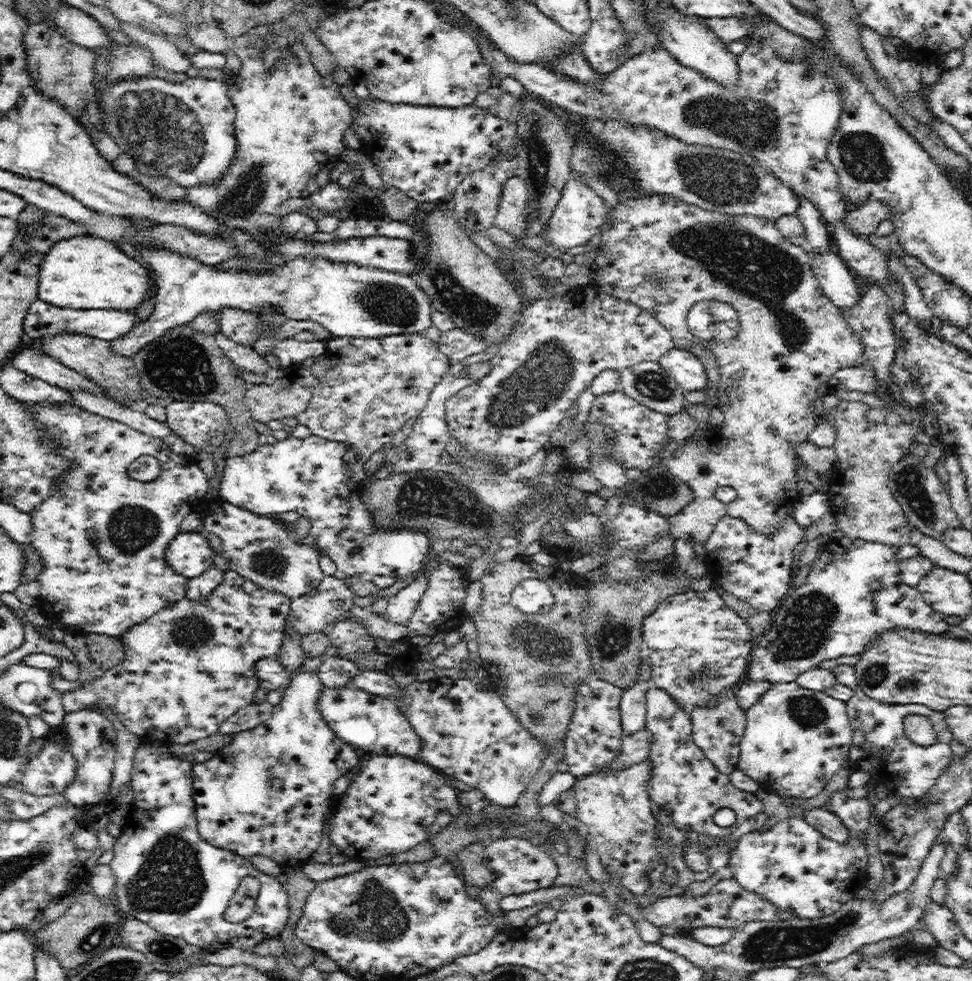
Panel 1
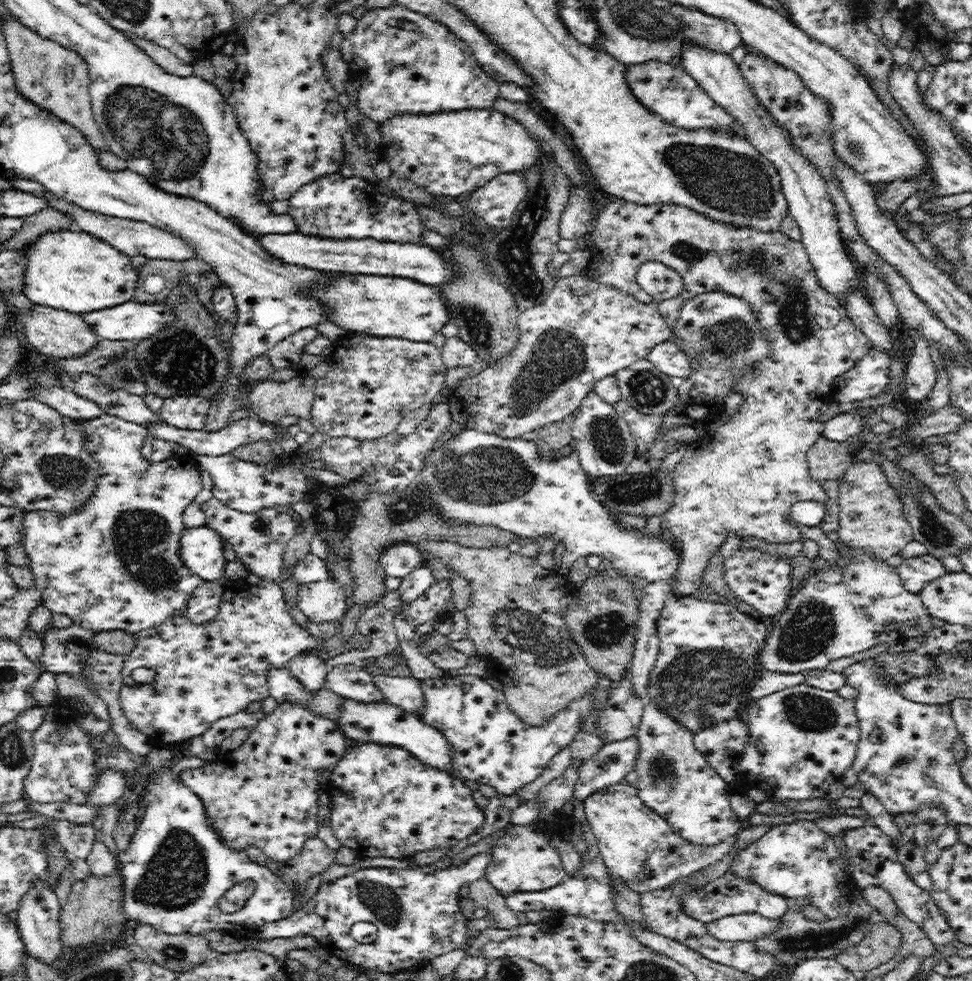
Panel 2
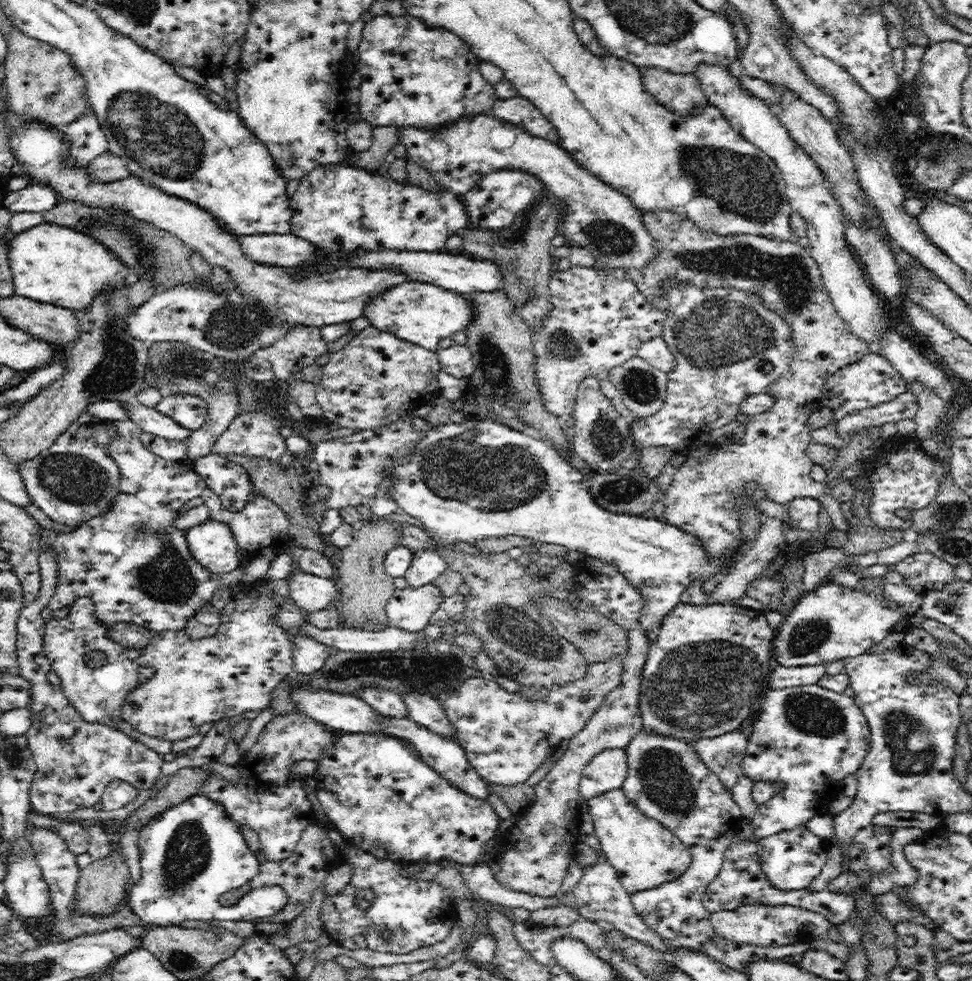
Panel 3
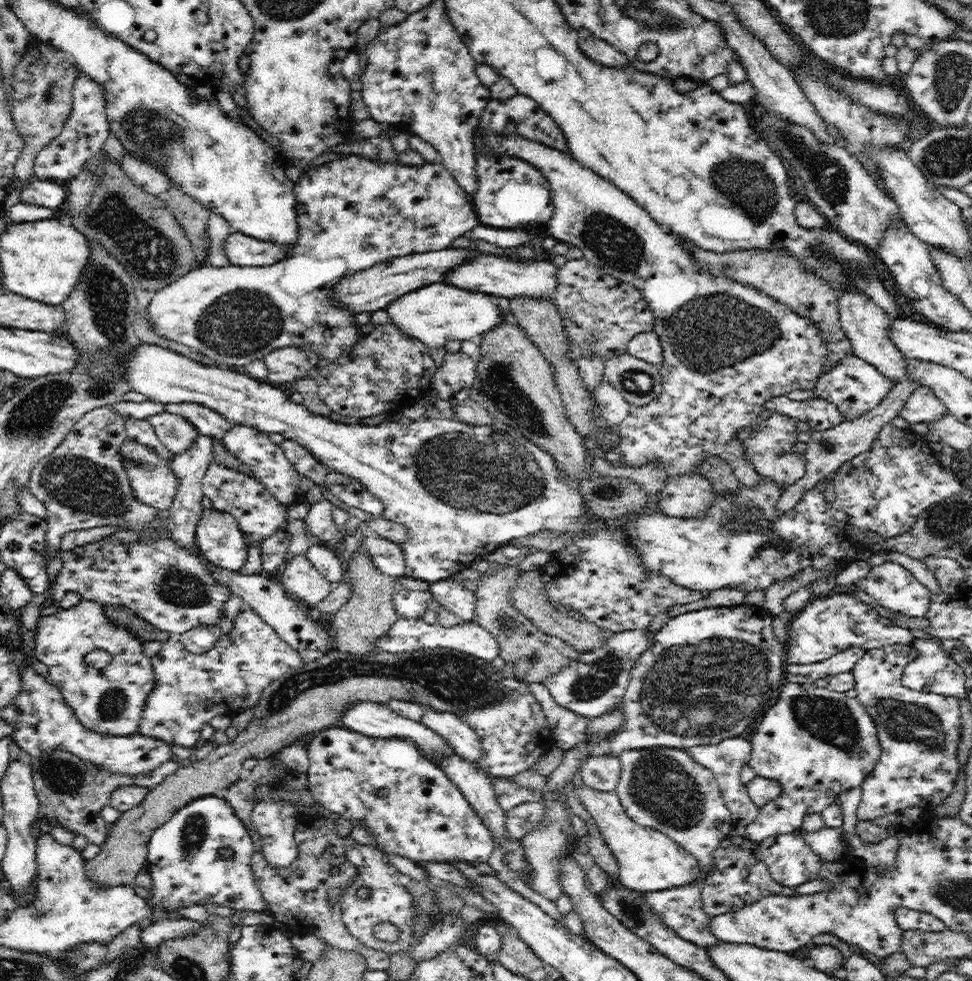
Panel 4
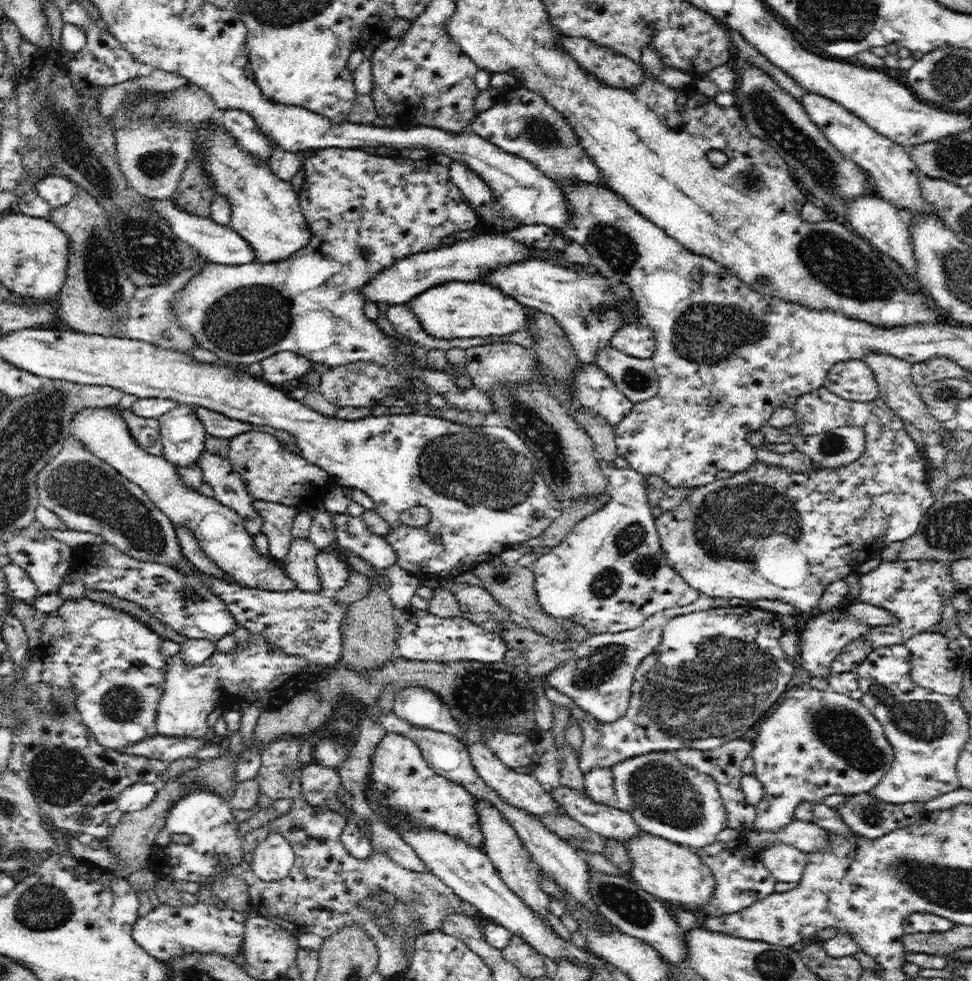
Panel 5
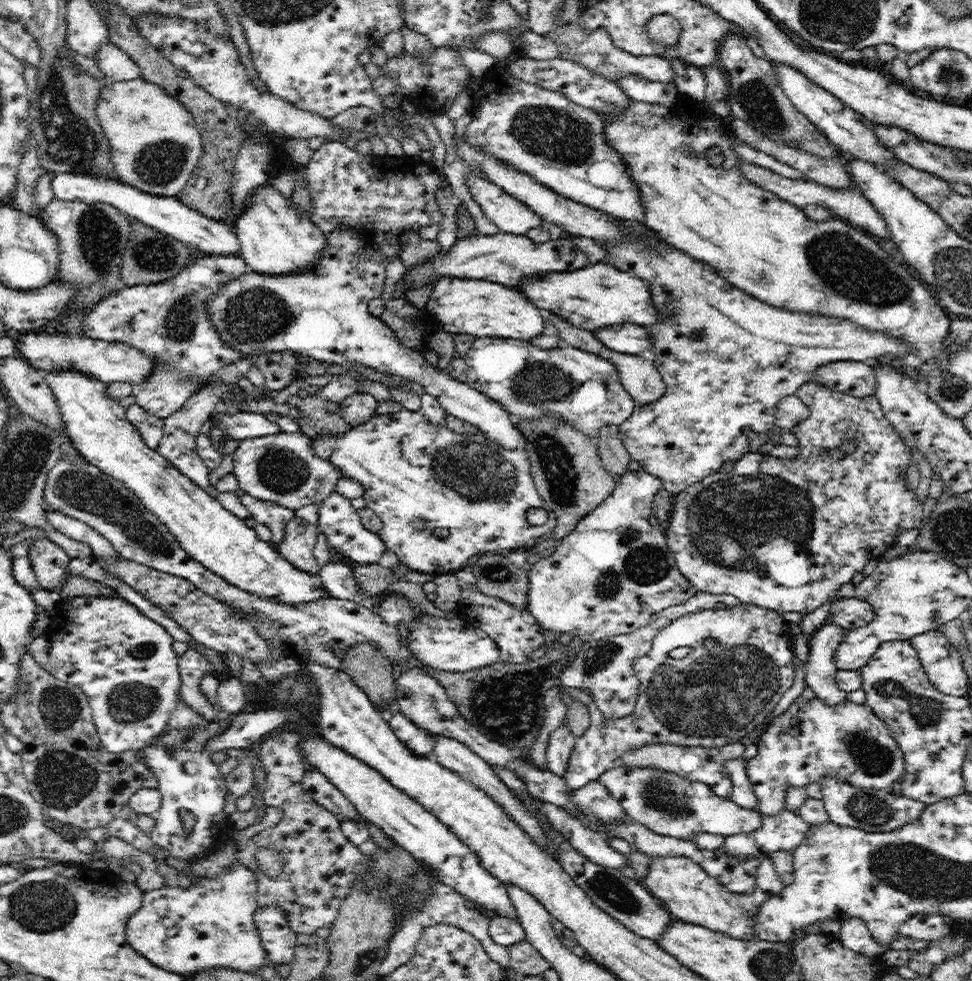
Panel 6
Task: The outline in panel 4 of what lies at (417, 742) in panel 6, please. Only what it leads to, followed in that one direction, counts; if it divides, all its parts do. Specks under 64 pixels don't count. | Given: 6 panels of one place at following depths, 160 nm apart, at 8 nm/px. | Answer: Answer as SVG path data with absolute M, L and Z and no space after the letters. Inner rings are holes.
M337 725L317 731L310 744L308 744L307 755L309 758L309 768L307 770L309 784L306 788L310 791L315 802L319 803L322 808L326 808L332 817L344 818L344 820L350 820L353 825L363 826L368 837L371 838L371 844L381 849L384 856L394 855L396 857L403 857L414 864L428 862L442 863L445 861L458 863L459 861L463 861L466 865L484 865L488 863L492 850L498 846L495 834L492 833L490 827L484 822L484 819L480 817L480 813L472 807L460 790L456 788L456 785L432 762L432 759L428 758L416 746L413 740L402 739L400 737L374 738Z

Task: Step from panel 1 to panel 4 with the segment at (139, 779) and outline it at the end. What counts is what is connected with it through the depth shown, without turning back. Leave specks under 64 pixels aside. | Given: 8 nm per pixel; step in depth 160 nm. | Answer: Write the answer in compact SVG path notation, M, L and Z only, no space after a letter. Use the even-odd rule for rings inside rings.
M221 794L190 801L164 824L157 826L148 839L146 867L152 878L148 907L173 913L190 906L216 904L240 912L265 913L269 903L258 889L253 872L256 857L247 828ZM224 848L234 854L222 856Z

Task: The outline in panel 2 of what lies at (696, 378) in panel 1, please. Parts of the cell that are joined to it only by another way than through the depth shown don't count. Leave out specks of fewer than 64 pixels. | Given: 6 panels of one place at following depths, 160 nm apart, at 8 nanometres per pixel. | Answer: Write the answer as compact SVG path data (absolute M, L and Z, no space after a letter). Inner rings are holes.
M666 341L654 346L647 358L664 374L676 378L677 381L686 380L692 375L690 355L675 342Z

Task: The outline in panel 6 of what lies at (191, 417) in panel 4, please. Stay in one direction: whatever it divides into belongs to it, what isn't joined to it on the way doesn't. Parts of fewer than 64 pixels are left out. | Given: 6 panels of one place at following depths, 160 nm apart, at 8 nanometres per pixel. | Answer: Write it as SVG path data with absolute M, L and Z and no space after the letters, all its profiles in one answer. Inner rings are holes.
M261 413L224 414L218 418L218 425L230 439L238 441L278 434L281 431L280 424L270 422Z

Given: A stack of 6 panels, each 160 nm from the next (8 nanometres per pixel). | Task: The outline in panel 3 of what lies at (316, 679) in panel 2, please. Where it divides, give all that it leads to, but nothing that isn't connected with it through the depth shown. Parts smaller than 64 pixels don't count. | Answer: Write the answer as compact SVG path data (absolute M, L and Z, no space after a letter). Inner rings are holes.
M296 638L293 672L304 676L314 675L322 670L329 656L328 647L323 644L309 638Z

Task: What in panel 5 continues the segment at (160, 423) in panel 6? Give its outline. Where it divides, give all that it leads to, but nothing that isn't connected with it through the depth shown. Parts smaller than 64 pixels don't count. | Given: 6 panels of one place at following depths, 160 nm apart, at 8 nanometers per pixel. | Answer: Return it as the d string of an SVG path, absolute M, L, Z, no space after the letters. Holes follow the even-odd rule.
M125 410L121 415L126 427L136 445L152 456L164 457L163 443L159 433L158 420L154 418L140 418L136 414Z

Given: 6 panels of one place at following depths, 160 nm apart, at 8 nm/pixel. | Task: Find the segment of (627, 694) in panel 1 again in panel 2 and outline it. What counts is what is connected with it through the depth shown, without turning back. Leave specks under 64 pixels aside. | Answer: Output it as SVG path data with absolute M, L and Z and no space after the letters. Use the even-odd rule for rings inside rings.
M462 430L459 435L444 444L438 442L426 468L422 470L420 479L426 483L432 502L440 507L444 517L451 522L492 524L503 530L512 532L518 537L538 538L552 536L564 544L565 553L562 568L572 568L572 563L582 556L596 554L612 559L612 566L628 575L636 586L639 586L643 598L640 610L640 635L636 640L634 654L629 666L629 689L638 700L649 699L648 684L651 671L654 669L659 651L659 640L656 636L655 620L667 596L672 593L669 580L677 574L681 552L676 551L674 543L666 538L648 538L641 536L634 528L623 528L608 509L602 505L592 492L591 479L580 464L577 447L572 443L572 452L568 456L556 458L547 451L540 454L538 445L533 441L505 441L493 434L480 434L475 430Z

